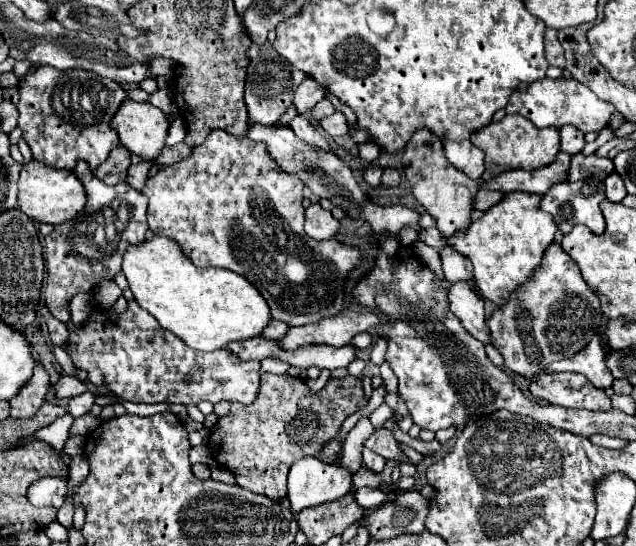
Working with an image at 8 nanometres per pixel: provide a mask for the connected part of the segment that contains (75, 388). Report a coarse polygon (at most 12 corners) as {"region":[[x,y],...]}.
{"region":[[63,376],[55,382],[55,396],[63,400],[83,394],[85,384]]}

